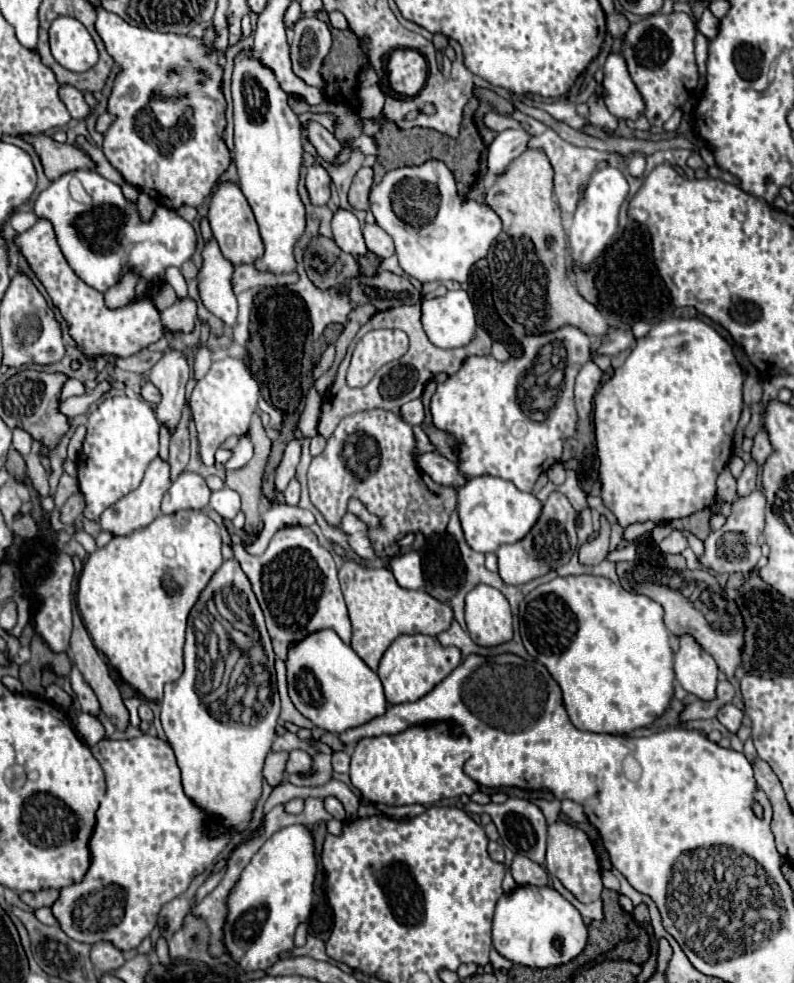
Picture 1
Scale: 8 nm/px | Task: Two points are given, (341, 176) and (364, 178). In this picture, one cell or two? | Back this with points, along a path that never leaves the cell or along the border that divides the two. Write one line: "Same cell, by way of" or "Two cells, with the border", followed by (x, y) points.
Two cells, with the border (366, 164), (357, 171), (348, 194), (349, 203), (353, 207), (366, 210)

